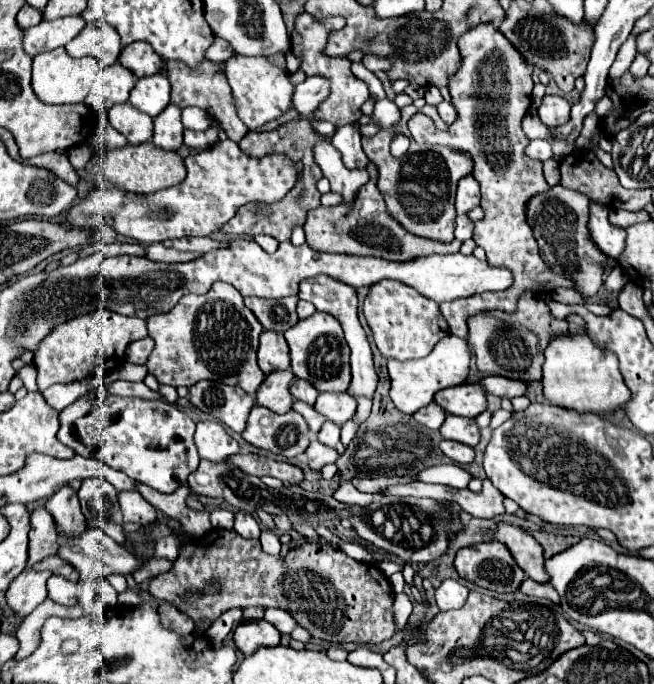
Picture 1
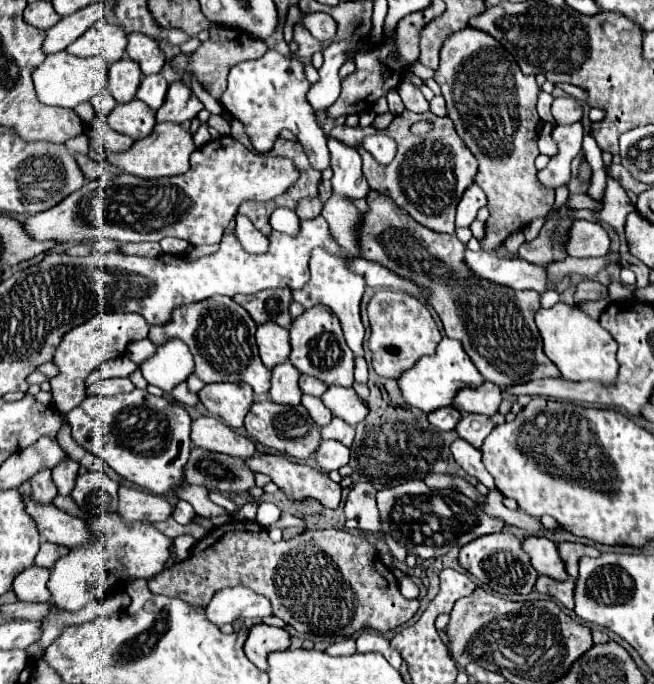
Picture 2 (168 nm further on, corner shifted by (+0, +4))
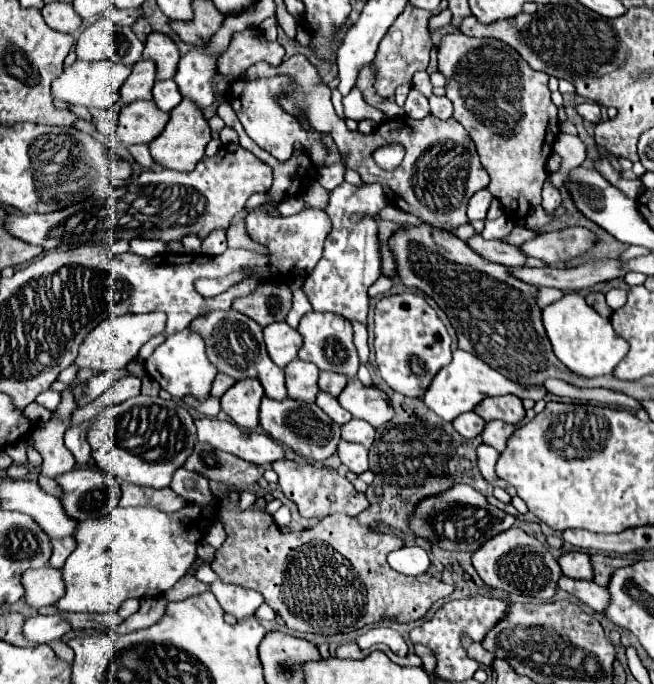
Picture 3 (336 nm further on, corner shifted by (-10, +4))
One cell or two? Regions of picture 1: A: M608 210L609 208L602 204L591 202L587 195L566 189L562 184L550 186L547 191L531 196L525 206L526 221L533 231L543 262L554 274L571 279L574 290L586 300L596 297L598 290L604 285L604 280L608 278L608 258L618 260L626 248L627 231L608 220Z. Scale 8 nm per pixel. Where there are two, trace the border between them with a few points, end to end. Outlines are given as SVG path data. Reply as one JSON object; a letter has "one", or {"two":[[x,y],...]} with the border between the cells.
{"A":{"two":[[591,202],[588,219],[589,233],[597,246],[609,257]]}}

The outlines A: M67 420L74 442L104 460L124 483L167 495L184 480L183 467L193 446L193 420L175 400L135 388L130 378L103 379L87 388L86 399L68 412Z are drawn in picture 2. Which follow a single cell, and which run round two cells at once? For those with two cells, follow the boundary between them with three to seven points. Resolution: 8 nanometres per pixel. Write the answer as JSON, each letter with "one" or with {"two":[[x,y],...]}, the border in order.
{"A":{"two":[[135,388],[129,392],[120,392],[112,396],[86,396]]}}

